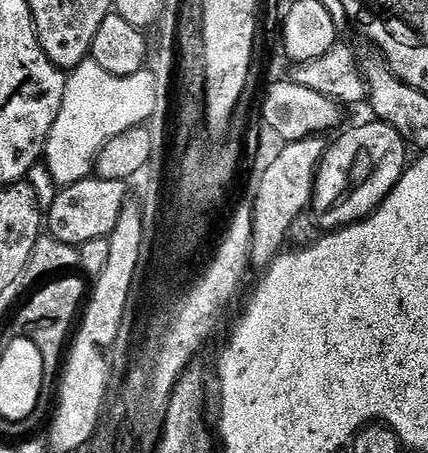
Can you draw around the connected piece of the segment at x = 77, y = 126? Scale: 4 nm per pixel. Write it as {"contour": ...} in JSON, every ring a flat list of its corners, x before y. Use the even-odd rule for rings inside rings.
{"contour":[[92,59,78,65,65,78,65,90,63,91,63,103,59,107,59,115,49,132,49,138,45,144,43,164,51,171,53,182,59,186,74,185,85,180,94,172,95,162,101,148,115,135,123,135,136,125,145,125,148,117,157,109,157,77,150,71,142,71,135,75,120,77,111,75,111,71,103,71,99,63]]}

